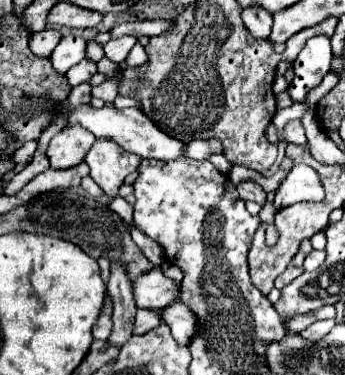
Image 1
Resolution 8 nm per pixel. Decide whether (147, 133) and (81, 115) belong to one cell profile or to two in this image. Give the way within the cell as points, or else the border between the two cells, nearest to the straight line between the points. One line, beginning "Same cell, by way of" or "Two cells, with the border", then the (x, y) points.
Same cell, by way of (114, 123)

